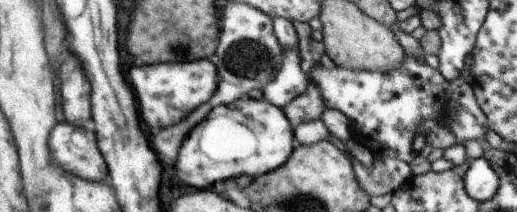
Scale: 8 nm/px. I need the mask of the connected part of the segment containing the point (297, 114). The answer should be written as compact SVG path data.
M309 75L307 79L309 80L308 88L283 108L293 129L298 128L304 122L320 120L322 112L328 109L328 106L324 106L320 88L314 84L314 80Z

